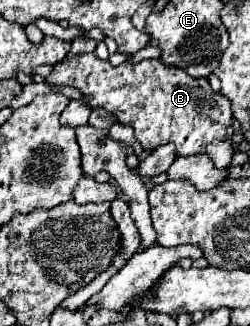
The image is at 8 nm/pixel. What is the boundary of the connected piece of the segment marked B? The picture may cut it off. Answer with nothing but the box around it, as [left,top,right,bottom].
[46,54,234,168]

